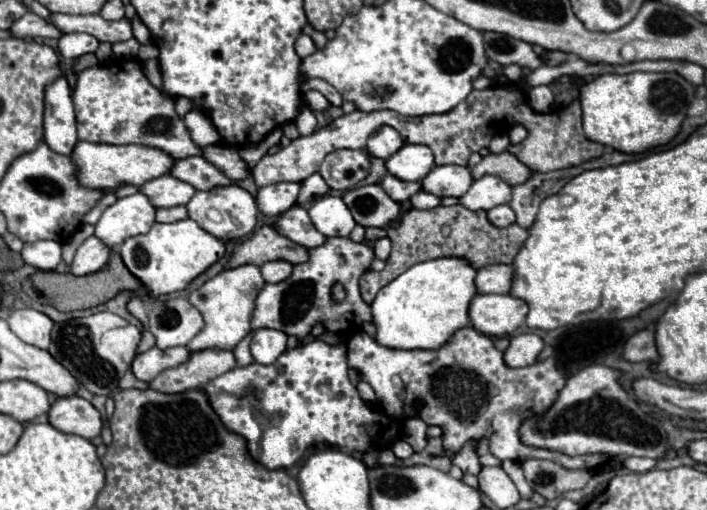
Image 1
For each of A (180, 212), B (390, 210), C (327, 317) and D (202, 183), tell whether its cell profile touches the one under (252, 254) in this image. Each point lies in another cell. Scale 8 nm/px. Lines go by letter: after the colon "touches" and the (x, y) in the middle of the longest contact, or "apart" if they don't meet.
A: apart
B: apart
C: touches (304, 261)
D: apart

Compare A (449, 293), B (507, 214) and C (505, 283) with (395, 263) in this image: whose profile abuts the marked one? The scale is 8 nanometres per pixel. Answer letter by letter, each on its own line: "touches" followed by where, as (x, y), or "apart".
A: touches (418, 263)
B: touches (496, 225)
C: touches (494, 263)

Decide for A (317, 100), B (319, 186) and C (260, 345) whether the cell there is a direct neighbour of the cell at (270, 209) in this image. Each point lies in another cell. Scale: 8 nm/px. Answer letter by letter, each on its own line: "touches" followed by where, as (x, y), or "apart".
A: apart
B: touches (299, 192)
C: apart

